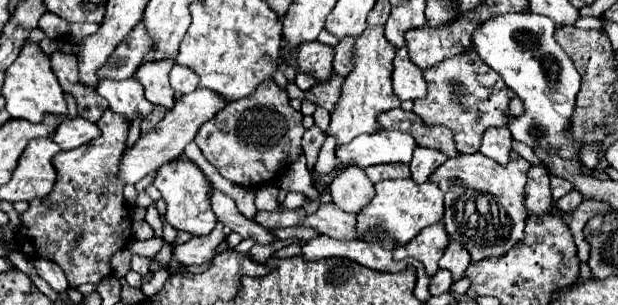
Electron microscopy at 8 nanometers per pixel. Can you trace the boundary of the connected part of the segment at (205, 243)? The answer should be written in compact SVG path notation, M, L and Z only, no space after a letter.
M218 222L218 226L206 234L206 236L194 236L184 244L178 244L172 252L172 258L182 262L182 264L204 264L210 262L216 254L216 248L224 242L224 232L222 232L222 224Z

